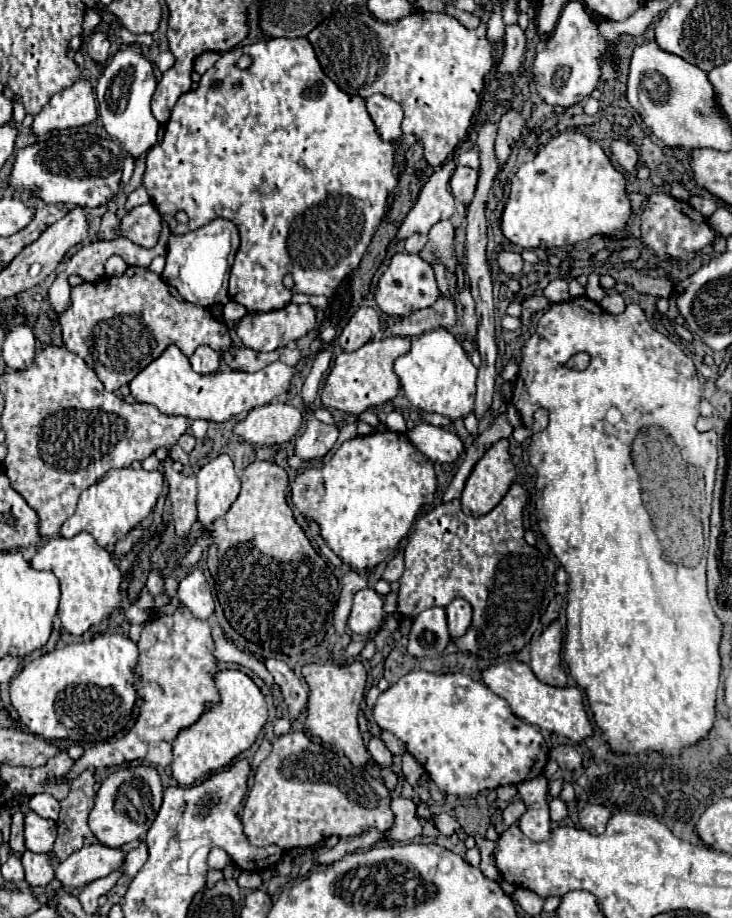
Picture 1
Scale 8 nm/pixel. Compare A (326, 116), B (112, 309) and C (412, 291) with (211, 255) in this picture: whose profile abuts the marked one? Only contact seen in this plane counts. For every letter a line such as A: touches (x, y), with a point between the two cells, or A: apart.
A: touches (228, 220)
B: touches (182, 297)
C: apart

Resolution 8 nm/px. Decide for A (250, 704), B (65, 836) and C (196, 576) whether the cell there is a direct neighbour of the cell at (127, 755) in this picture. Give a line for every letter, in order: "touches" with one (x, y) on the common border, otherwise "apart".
A: touches (207, 710)
B: touches (86, 770)
C: touches (194, 615)

